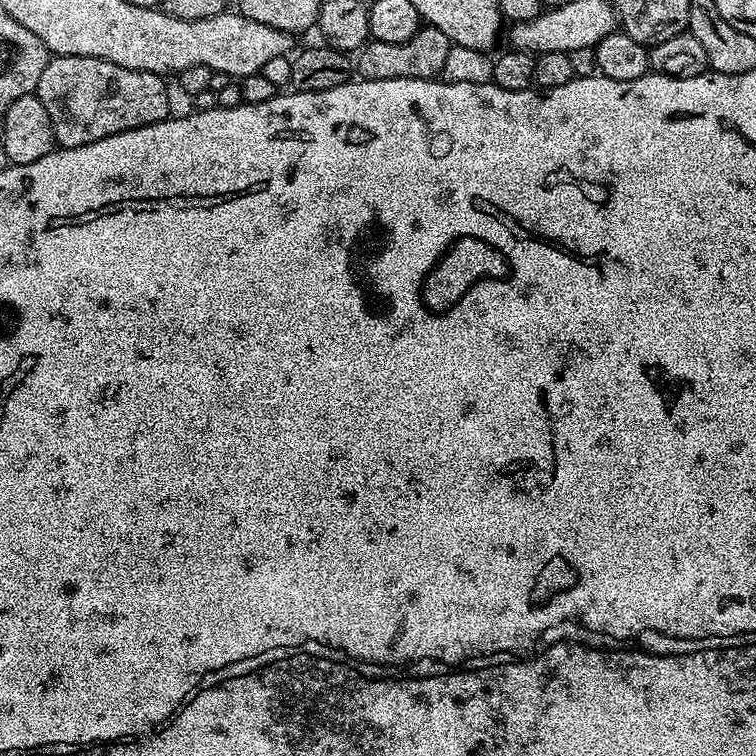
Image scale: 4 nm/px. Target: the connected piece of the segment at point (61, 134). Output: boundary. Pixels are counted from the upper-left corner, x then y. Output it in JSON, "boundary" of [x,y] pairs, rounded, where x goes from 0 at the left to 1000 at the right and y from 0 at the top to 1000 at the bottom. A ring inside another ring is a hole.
{"boundary":[[[69,74],[45,124],[66,151],[75,192],[102,196],[224,157],[222,116],[217,110],[216,101],[167,93],[167,87],[151,87],[151,82],[135,77]]]}

